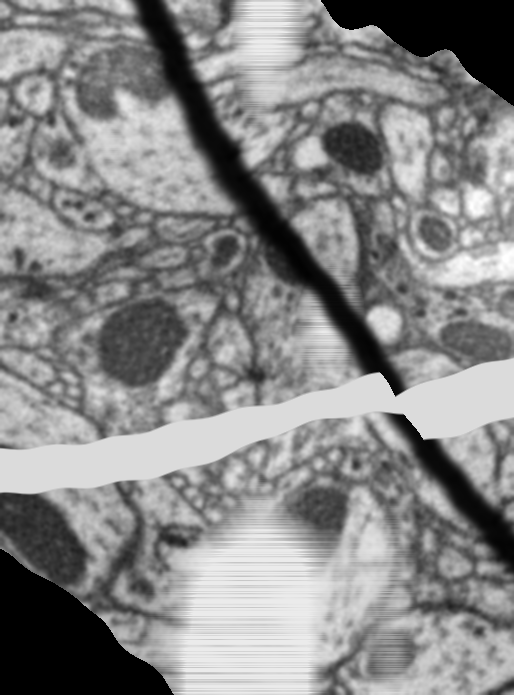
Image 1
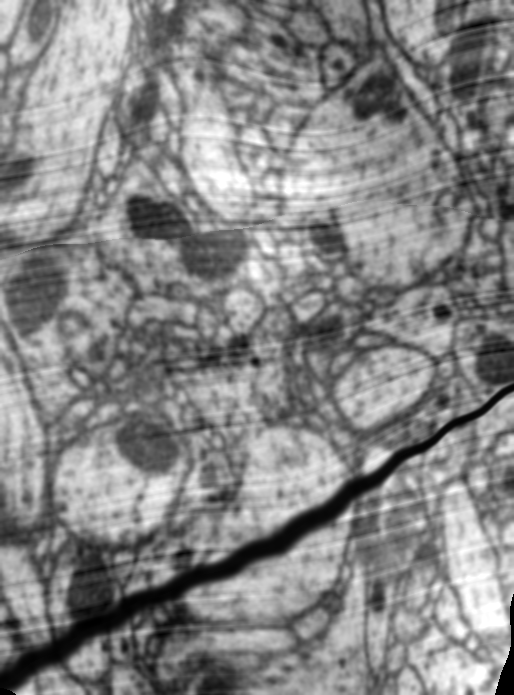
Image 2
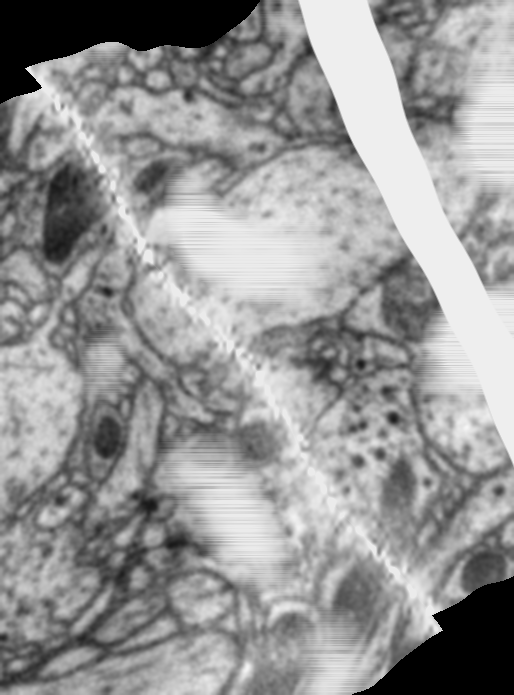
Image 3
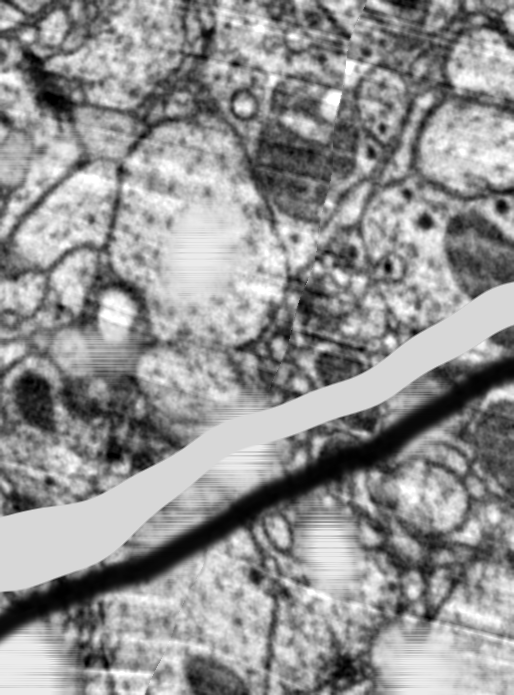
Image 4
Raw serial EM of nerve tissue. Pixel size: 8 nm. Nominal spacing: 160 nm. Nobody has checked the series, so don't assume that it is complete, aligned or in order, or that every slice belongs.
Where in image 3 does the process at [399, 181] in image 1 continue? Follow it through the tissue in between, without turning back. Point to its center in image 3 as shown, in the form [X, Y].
[176, 117]

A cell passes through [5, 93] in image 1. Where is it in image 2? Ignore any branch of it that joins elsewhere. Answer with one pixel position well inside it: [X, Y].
[309, 27]

